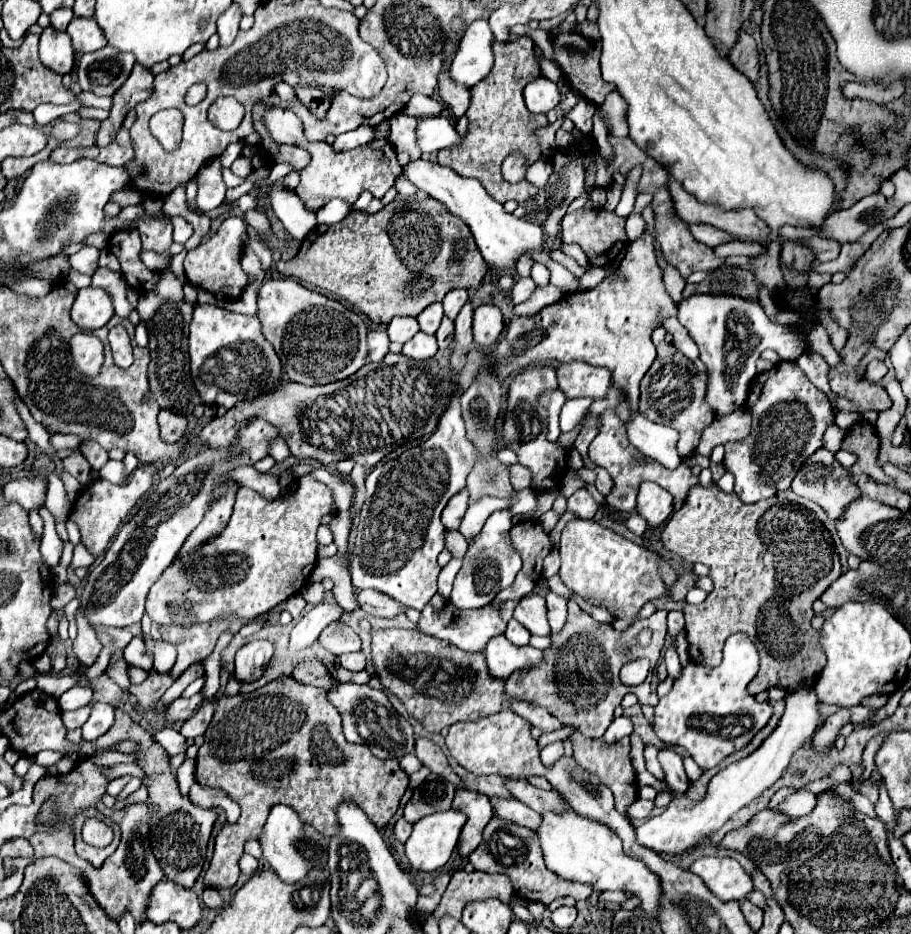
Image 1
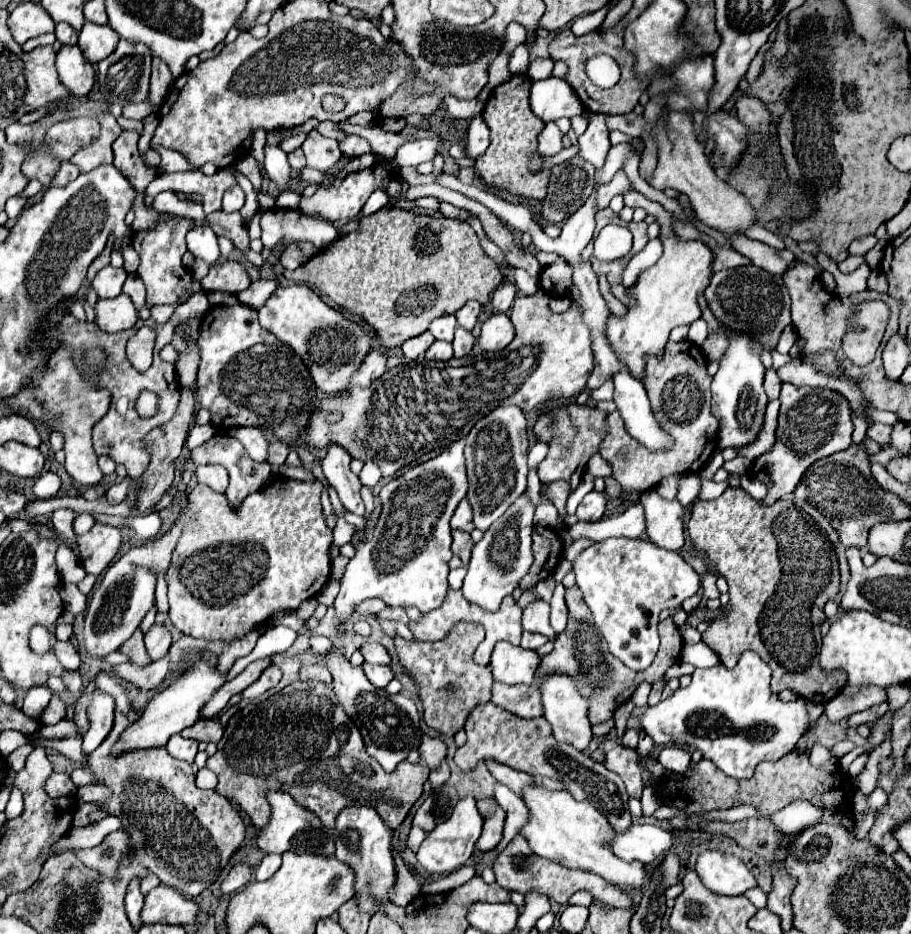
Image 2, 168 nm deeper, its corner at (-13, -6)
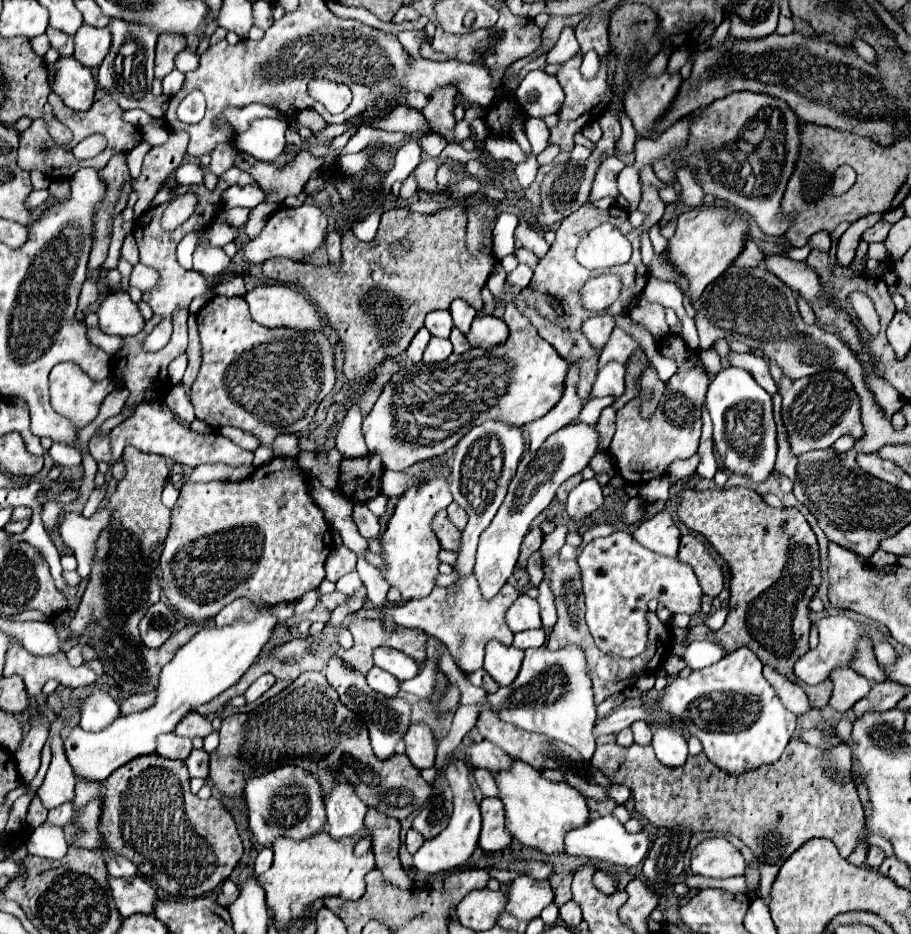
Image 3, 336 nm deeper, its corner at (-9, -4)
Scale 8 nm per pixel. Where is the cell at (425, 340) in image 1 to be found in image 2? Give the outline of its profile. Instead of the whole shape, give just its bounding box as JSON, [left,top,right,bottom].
[426,340,452,360]

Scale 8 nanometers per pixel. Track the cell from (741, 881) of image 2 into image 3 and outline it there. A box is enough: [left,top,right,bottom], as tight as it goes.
[692,838,744,878]

